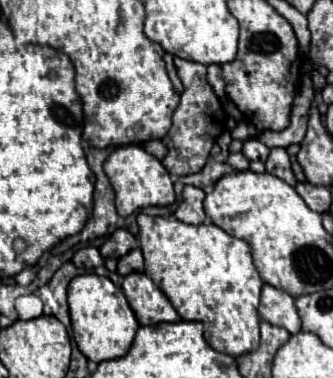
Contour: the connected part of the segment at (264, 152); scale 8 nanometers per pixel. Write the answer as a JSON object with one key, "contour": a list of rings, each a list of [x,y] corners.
{"contour":[[[248,139],[248,141],[244,141],[244,147],[242,147],[242,153],[250,159],[250,161],[254,161],[254,159],[260,159],[260,161],[266,161],[266,157],[268,157],[268,153],[270,153],[270,149],[260,141],[260,139]]]}

